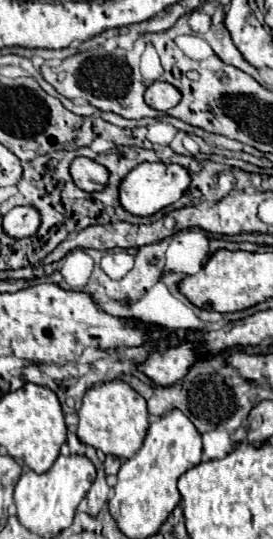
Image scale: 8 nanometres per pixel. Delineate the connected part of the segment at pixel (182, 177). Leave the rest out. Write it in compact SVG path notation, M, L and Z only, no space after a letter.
M141 162L135 166L119 184L119 202L121 206L135 216L153 216L161 208L173 204L187 190L191 178L189 172L179 164L163 164L163 162Z

